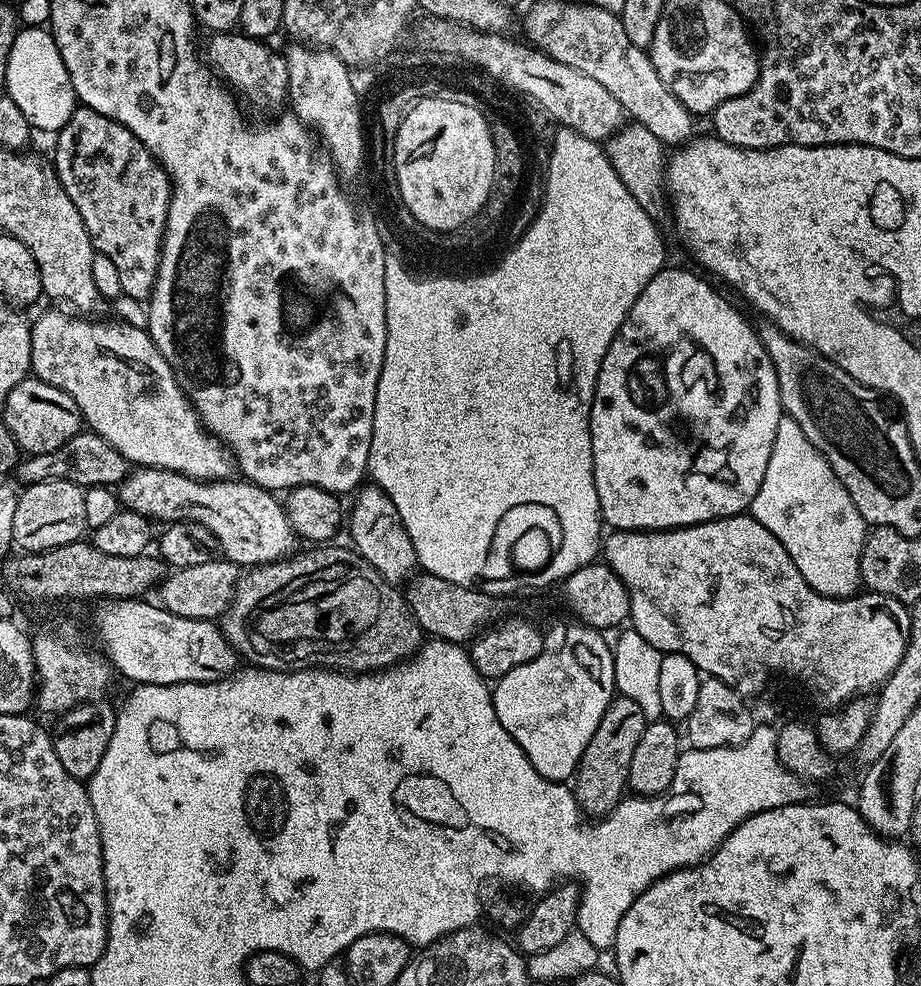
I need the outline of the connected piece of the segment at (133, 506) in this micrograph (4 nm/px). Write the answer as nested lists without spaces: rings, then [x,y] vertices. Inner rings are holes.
[[[139,466],[133,467],[131,471],[129,471],[128,475],[125,476],[124,481],[118,485],[118,495],[120,497],[121,505],[127,511],[137,512],[138,514],[142,514],[143,516],[147,516],[156,522],[171,522],[174,520],[193,520],[194,522],[198,522],[202,526],[206,526],[206,530],[210,530],[210,534],[214,534],[214,538],[218,542],[218,546],[220,547],[220,552],[222,553],[223,559],[229,560],[230,562],[234,562],[235,564],[239,564],[241,566],[259,566],[262,564],[273,564],[276,560],[283,560],[284,557],[293,555],[297,551],[298,545],[296,545],[296,540],[298,541],[298,533],[295,528],[292,527],[292,524],[288,520],[288,514],[283,503],[280,504],[275,495],[269,492],[267,488],[259,488],[258,485],[252,483],[251,480],[247,478],[239,478],[240,480],[236,480],[237,478],[229,478],[226,480],[209,480],[207,482],[202,480],[195,480],[194,478],[190,478],[189,476],[183,476],[182,474],[178,474],[177,472],[171,472],[170,470],[166,470],[165,468],[141,468]]]

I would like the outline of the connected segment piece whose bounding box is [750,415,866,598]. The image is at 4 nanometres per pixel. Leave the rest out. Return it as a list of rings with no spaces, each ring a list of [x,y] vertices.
[[[781,415],[774,434],[766,478],[758,486],[750,512],[784,512],[786,554],[798,566],[802,578],[824,596],[854,596],[861,591],[860,555],[866,525],[846,486],[834,474],[828,460],[802,434],[794,418]]]

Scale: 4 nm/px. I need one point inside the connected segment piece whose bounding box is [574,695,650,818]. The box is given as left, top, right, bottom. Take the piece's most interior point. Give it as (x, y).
(601, 780)

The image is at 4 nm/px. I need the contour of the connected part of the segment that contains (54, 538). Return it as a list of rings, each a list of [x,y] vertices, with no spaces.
[[[47,480],[27,485],[20,492],[18,506],[14,509],[15,547],[24,552],[45,552],[81,539],[88,528],[85,503],[84,489],[74,482]]]

